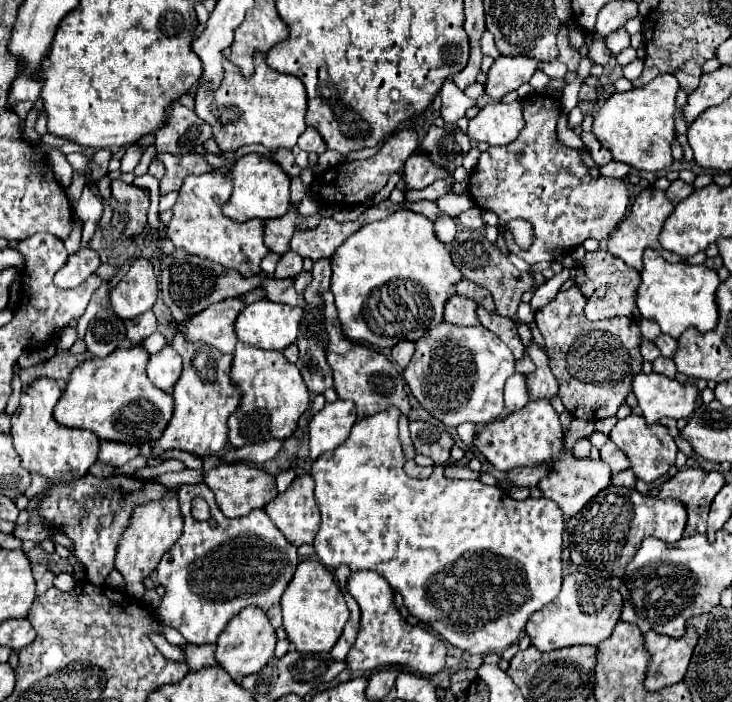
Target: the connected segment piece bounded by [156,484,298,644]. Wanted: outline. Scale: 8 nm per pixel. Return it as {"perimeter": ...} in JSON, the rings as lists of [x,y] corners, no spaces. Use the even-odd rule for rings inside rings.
{"perimeter":[[[196,484],[196,486],[178,486],[176,492],[178,492],[178,500],[180,500],[180,510],[182,510],[182,516],[184,516],[184,532],[182,532],[182,536],[178,538],[178,542],[172,546],[172,550],[168,550],[168,552],[164,554],[164,558],[160,560],[160,564],[158,564],[158,568],[156,568],[158,582],[160,582],[160,584],[164,586],[164,590],[166,590],[166,594],[164,594],[162,604],[160,604],[158,610],[160,610],[162,618],[164,618],[164,622],[166,622],[168,626],[176,628],[176,630],[178,630],[178,632],[188,640],[188,642],[192,642],[192,644],[216,644],[216,638],[218,638],[220,632],[226,628],[228,620],[230,620],[232,616],[236,616],[242,608],[246,608],[246,606],[258,606],[260,610],[266,612],[270,606],[274,606],[274,604],[280,602],[280,598],[282,598],[282,594],[284,594],[288,582],[290,582],[292,576],[294,576],[296,566],[298,566],[296,546],[284,538],[284,534],[282,534],[282,532],[276,528],[276,524],[274,524],[274,522],[264,514],[264,510],[252,510],[252,512],[250,512],[248,516],[244,516],[244,518],[234,518],[234,520],[230,520],[230,518],[226,518],[226,516],[220,512],[220,508],[216,506],[214,494],[212,494],[212,490],[210,490],[206,484]],[[194,496],[202,496],[202,498],[208,502],[208,506],[210,506],[210,518],[214,520],[214,524],[210,524],[210,522],[200,522],[200,520],[196,520],[196,518],[190,514],[190,506],[192,506]]]}

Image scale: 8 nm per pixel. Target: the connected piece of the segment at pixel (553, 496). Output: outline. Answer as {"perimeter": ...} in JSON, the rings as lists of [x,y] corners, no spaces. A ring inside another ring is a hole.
{"perimeter":[[[536,400],[524,410],[516,410],[516,414],[508,414],[488,426],[482,426],[474,436],[474,448],[496,468],[496,470],[512,470],[520,466],[536,466],[552,462],[546,478],[538,482],[540,492],[546,498],[556,502],[566,516],[576,516],[598,492],[610,486],[610,466],[602,460],[582,458],[578,460],[572,450],[564,446],[564,426],[560,424],[558,412],[552,408],[550,400]]]}

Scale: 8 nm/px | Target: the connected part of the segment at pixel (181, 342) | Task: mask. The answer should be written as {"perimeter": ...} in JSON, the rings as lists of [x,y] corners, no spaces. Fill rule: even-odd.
{"perimeter":[[[174,334],[170,344],[182,356],[184,368],[174,384],[174,416],[152,452],[156,456],[164,450],[178,448],[194,456],[216,454],[226,444],[226,420],[240,404],[240,390],[230,384],[232,354],[220,354],[220,350],[212,350],[210,346],[196,346],[188,342],[184,334]]]}

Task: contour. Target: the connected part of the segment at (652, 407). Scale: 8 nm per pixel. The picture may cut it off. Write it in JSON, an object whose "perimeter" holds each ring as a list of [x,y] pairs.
{"perimeter":[[[638,374],[632,382],[638,406],[648,424],[662,418],[688,418],[694,408],[700,390],[694,384],[680,384],[674,378],[662,374]]]}

